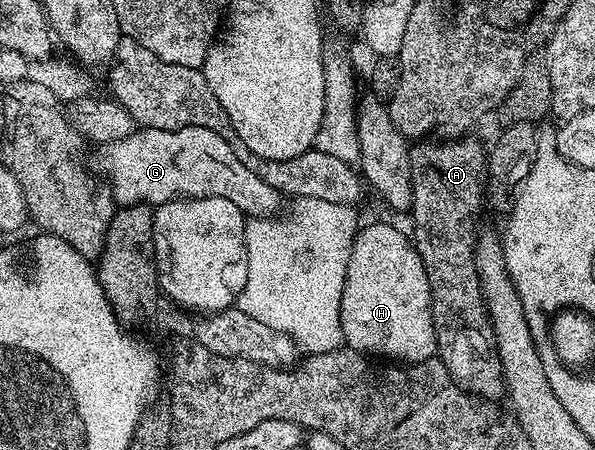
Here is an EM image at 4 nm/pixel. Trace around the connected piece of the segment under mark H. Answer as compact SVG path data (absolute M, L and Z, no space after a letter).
M372 222L361 225L356 231L352 240L352 251L346 268L346 280L342 292L342 304L340 305L340 323L342 324L342 336L344 337L347 349L359 350L365 356L375 356L380 360L391 360L396 364L411 364L413 362L427 362L436 354L436 329L432 319L432 293L430 292L430 280L426 276L426 268L422 264L422 256L416 250L413 239L408 238L396 226L388 222Z

